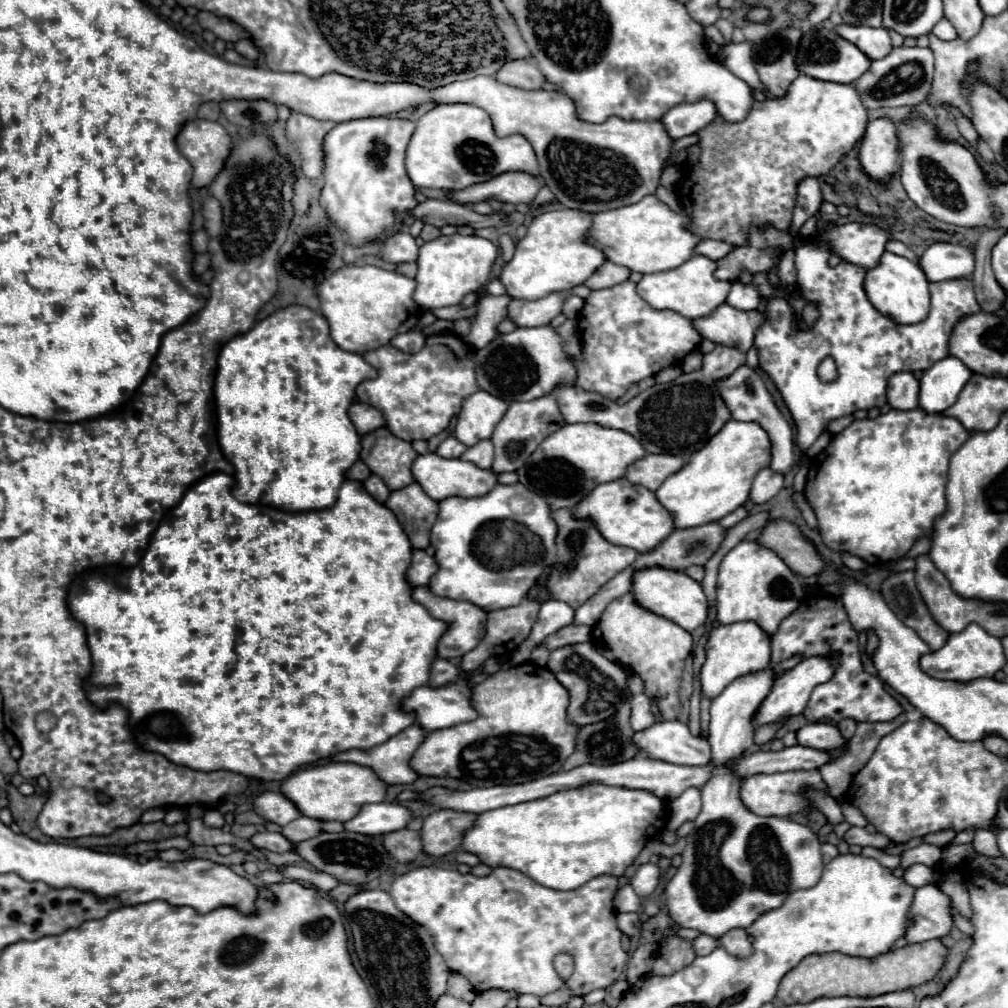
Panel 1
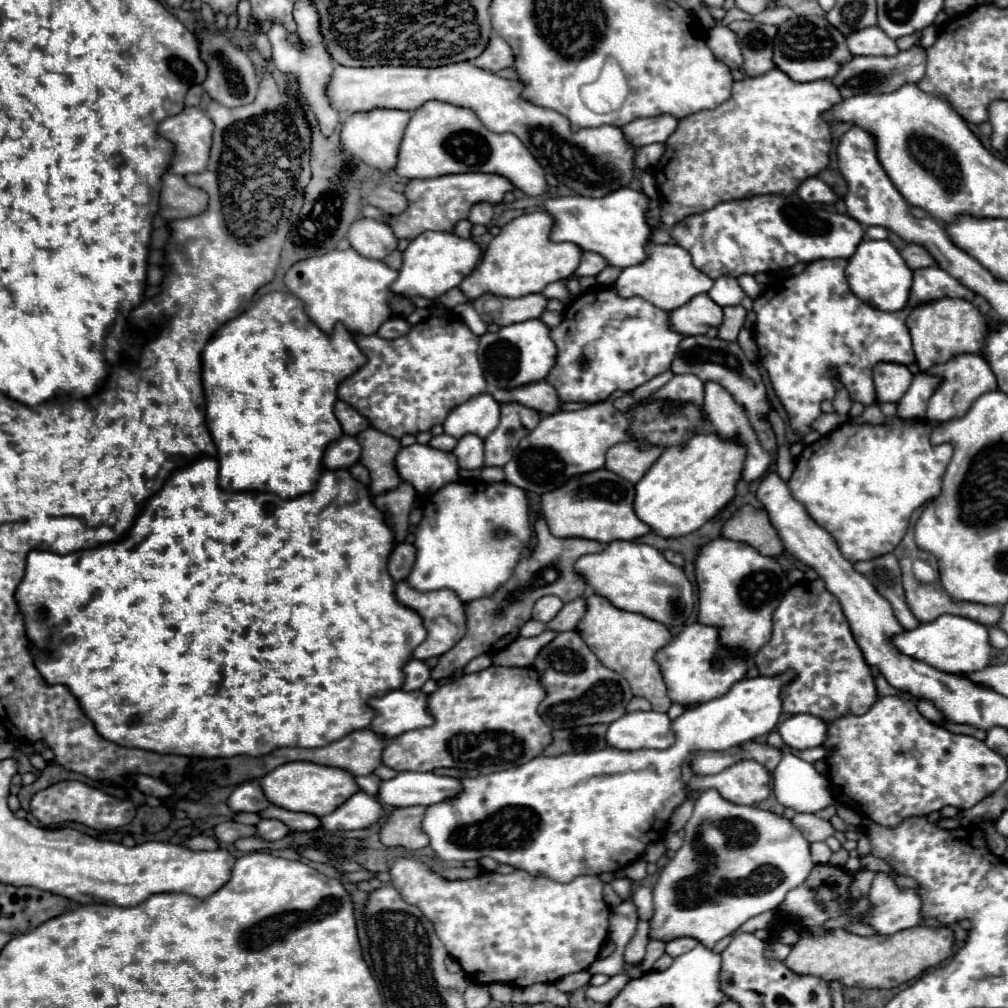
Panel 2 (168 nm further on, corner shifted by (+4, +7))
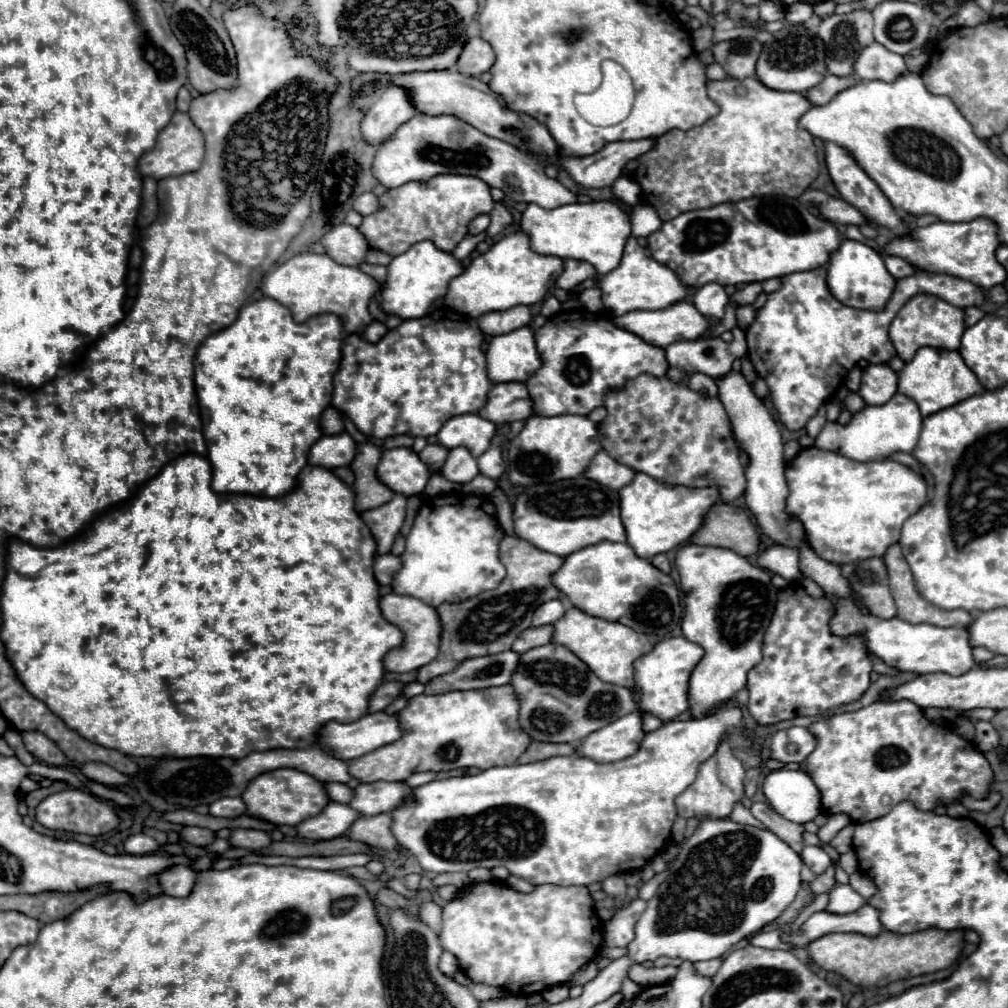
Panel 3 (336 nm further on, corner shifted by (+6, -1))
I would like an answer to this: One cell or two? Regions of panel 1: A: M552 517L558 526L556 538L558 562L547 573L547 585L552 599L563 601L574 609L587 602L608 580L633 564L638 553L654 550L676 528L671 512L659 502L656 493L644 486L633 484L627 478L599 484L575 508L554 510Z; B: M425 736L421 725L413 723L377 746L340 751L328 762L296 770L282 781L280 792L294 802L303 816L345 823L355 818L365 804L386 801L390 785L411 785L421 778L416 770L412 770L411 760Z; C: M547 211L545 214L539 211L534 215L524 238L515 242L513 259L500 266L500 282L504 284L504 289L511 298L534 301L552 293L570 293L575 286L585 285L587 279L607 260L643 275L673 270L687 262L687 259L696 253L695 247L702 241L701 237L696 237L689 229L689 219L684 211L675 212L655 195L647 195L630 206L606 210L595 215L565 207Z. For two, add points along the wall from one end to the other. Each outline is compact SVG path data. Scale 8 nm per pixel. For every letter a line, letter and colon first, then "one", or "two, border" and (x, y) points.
A: two, border (572, 509), (571, 512), (576, 517), (587, 516), (608, 541), (634, 548), (638, 552)
B: two, border (331, 760), (350, 761), (354, 764), (366, 765), (388, 786)
C: two, border (592, 215), (592, 222), (585, 240), (596, 245), (605, 254), (607, 259)

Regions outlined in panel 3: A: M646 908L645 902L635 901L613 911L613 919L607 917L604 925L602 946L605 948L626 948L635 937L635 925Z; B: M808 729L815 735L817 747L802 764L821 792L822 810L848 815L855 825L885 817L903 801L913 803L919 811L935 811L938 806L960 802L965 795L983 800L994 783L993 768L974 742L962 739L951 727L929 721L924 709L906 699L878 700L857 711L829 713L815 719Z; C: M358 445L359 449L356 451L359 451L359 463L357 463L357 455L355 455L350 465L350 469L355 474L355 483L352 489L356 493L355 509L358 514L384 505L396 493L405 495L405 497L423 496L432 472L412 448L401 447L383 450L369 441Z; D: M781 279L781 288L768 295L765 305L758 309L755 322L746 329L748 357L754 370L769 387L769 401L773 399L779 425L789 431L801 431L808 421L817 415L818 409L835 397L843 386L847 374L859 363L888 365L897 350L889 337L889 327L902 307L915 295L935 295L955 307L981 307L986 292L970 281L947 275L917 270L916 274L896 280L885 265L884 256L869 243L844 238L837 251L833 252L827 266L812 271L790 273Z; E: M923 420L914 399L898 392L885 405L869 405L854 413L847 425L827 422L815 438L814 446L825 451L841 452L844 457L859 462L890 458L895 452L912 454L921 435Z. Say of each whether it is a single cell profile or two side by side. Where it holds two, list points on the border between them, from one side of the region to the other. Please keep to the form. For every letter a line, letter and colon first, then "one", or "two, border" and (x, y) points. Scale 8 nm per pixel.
A: one
B: one
C: two, border (382, 449), (378, 475), (395, 493)
D: two, border (826, 266), (827, 287), (838, 300), (854, 308), (883, 310), (896, 280)
E: one

